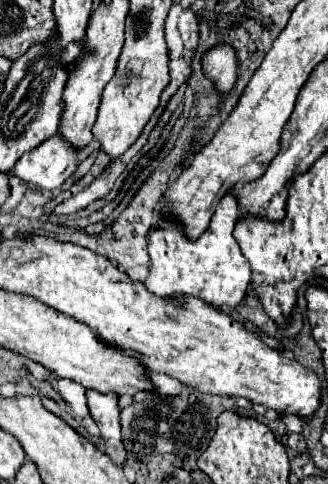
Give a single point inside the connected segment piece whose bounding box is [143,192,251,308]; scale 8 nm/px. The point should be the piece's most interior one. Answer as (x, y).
(212, 268)

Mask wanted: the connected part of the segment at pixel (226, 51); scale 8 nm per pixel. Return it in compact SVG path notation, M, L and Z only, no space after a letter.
M213 48L213 52L209 52L209 56L205 56L203 60L203 72L205 76L209 76L215 82L215 88L221 94L227 94L233 90L235 86L235 54L231 52L233 48Z

